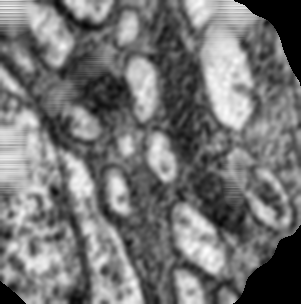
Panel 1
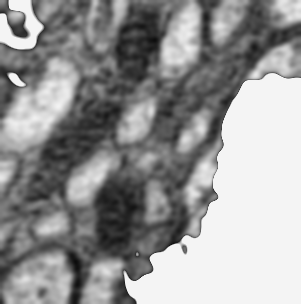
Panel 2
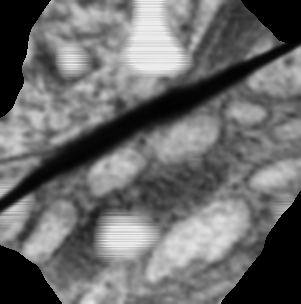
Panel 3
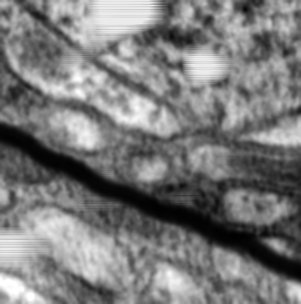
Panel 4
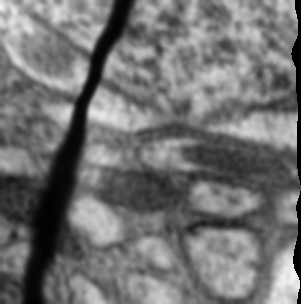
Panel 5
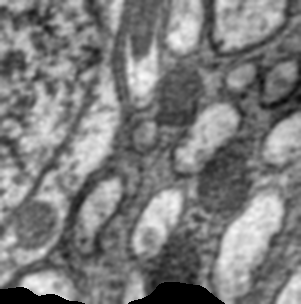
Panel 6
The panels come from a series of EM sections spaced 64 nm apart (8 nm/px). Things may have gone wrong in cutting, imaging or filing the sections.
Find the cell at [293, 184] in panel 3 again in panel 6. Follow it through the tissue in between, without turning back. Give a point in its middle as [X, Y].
[285, 142]

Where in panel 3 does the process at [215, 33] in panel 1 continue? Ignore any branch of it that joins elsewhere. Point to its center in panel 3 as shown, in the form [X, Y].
[196, 243]

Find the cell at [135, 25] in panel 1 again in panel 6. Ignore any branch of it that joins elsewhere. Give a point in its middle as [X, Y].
[239, 81]

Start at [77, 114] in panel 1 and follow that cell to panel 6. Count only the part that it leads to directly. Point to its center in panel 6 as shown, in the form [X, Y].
[145, 137]

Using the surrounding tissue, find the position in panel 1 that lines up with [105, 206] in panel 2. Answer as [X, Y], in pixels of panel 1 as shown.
[116, 85]

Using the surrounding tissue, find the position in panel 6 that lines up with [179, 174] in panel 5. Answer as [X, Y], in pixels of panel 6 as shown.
[161, 57]

